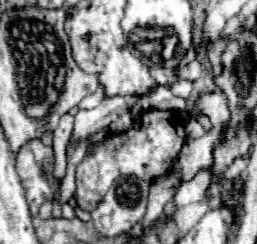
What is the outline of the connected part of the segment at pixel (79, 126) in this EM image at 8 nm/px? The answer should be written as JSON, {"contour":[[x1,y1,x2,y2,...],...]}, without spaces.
{"contour":[[131,94,131,96,109,96,105,98,97,108,91,110,79,110,75,116,75,126,71,134,71,142,87,140,89,136,97,134,99,130,107,128,111,122,115,122,121,114,129,112,139,98,147,94]]}

